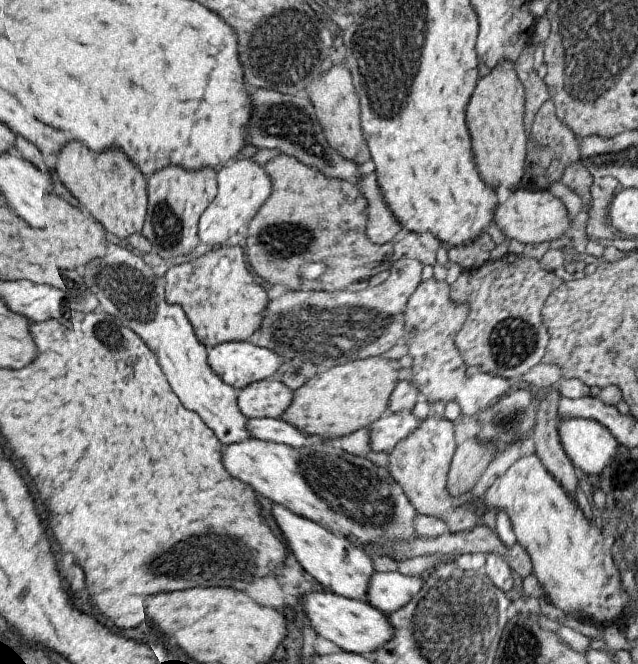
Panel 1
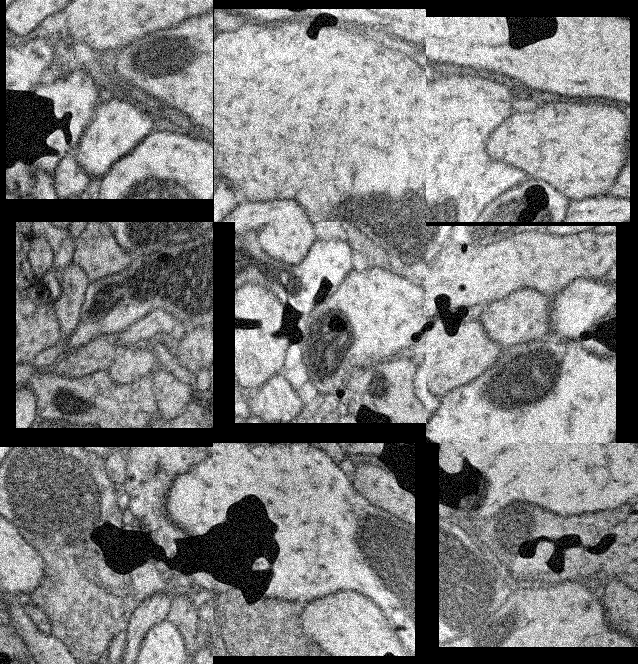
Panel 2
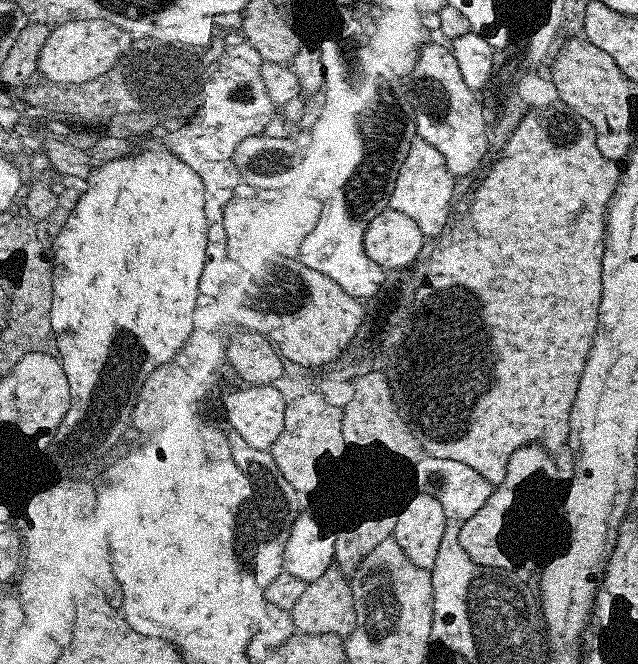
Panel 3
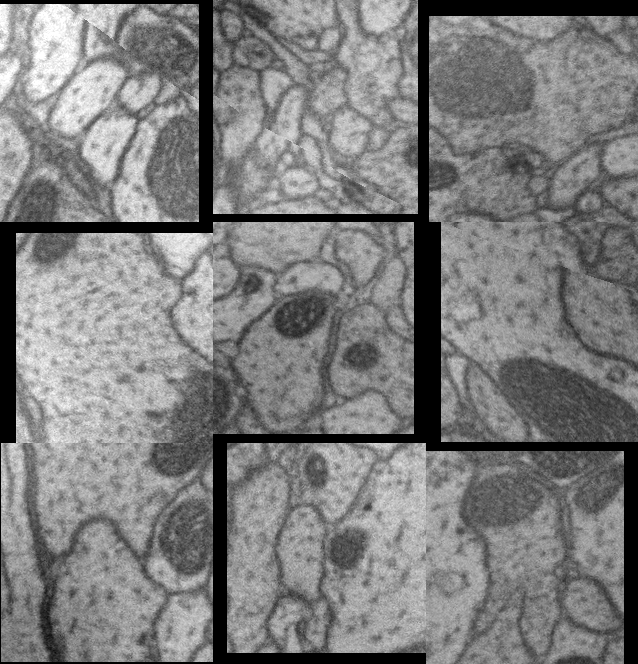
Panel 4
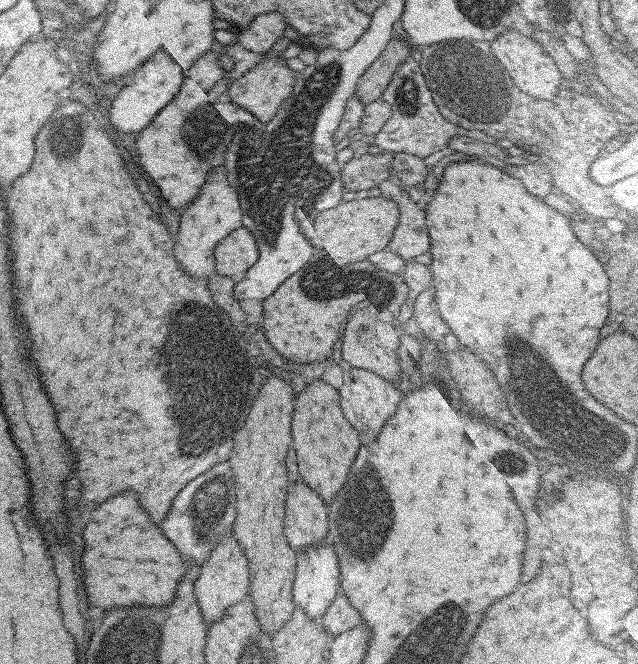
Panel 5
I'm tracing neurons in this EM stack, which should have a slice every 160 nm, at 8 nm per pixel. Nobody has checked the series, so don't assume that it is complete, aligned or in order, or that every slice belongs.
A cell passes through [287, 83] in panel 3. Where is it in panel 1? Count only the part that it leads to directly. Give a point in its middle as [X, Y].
[433, 327]

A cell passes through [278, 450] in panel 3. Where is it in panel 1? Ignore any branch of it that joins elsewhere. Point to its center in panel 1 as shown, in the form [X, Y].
[173, 210]

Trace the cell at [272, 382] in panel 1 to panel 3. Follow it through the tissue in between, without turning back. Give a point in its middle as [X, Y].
[391, 239]

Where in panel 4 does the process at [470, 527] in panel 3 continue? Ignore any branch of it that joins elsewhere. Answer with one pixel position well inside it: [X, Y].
[100, 621]

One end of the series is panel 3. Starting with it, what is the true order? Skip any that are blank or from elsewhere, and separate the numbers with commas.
3, 5, 2, 4, 1

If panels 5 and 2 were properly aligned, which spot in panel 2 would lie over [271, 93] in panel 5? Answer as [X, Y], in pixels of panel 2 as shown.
[93, 270]

